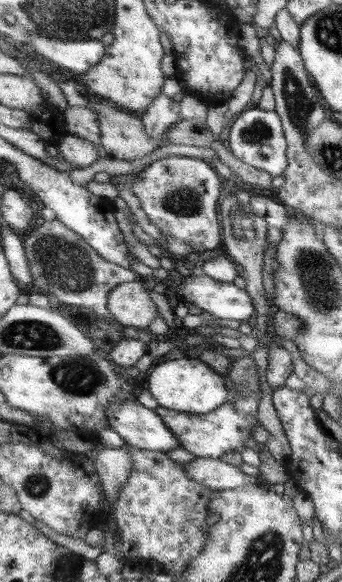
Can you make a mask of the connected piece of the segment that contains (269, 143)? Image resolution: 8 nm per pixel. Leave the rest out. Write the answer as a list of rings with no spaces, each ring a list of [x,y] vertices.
[[[260,107],[250,108],[240,115],[231,130],[230,147],[235,156],[243,162],[267,171],[273,176],[283,176],[290,168],[290,144],[282,116],[278,110],[267,111]]]

